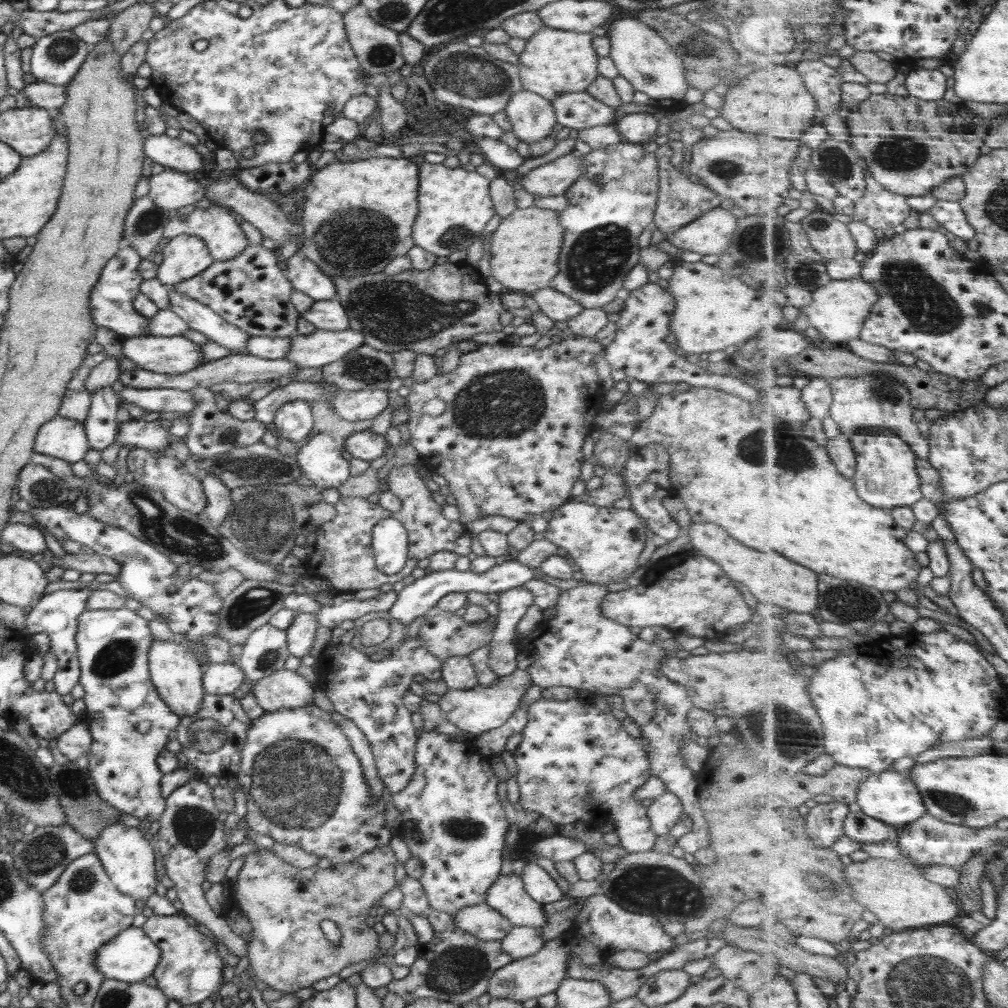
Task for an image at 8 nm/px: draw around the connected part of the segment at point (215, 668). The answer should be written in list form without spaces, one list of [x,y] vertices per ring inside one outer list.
[[[233,662],[212,663],[204,669],[205,694],[232,695],[244,682],[247,682],[244,671]]]

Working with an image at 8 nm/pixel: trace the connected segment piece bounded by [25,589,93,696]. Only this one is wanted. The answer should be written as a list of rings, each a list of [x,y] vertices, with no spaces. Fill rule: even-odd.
[[[67,589],[57,590],[53,593],[44,594],[32,608],[26,610],[25,621],[30,636],[38,633],[47,634],[50,637],[51,650],[58,660],[58,670],[52,679],[54,691],[59,695],[70,694],[74,686],[80,682],[80,663],[76,645],[77,618],[86,611],[86,599],[92,589]]]

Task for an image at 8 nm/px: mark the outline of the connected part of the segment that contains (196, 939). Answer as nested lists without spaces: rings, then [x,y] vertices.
[[[152,914],[142,929],[162,951],[153,976],[156,978],[157,987],[169,1000],[176,1000],[182,1005],[198,1004],[206,998],[217,996],[224,981],[222,976],[224,963],[218,955],[212,936],[180,914],[172,916]]]

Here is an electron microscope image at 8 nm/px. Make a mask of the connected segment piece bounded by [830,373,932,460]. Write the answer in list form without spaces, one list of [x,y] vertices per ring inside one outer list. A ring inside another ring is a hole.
[[[886,373],[831,378],[830,382],[835,396],[830,417],[840,426],[841,433],[853,437],[871,429],[894,432],[909,442],[920,459],[930,459],[931,442],[918,428],[913,393],[905,382]]]

